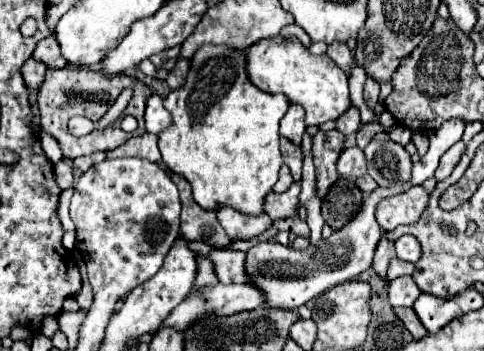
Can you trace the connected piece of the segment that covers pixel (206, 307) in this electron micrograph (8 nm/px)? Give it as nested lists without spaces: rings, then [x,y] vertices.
[[[218,284],[204,286],[202,290],[192,290],[188,298],[172,310],[162,326],[172,326],[176,330],[186,330],[192,322],[206,314],[228,316],[236,312],[254,310],[264,304],[264,292],[256,284]]]

